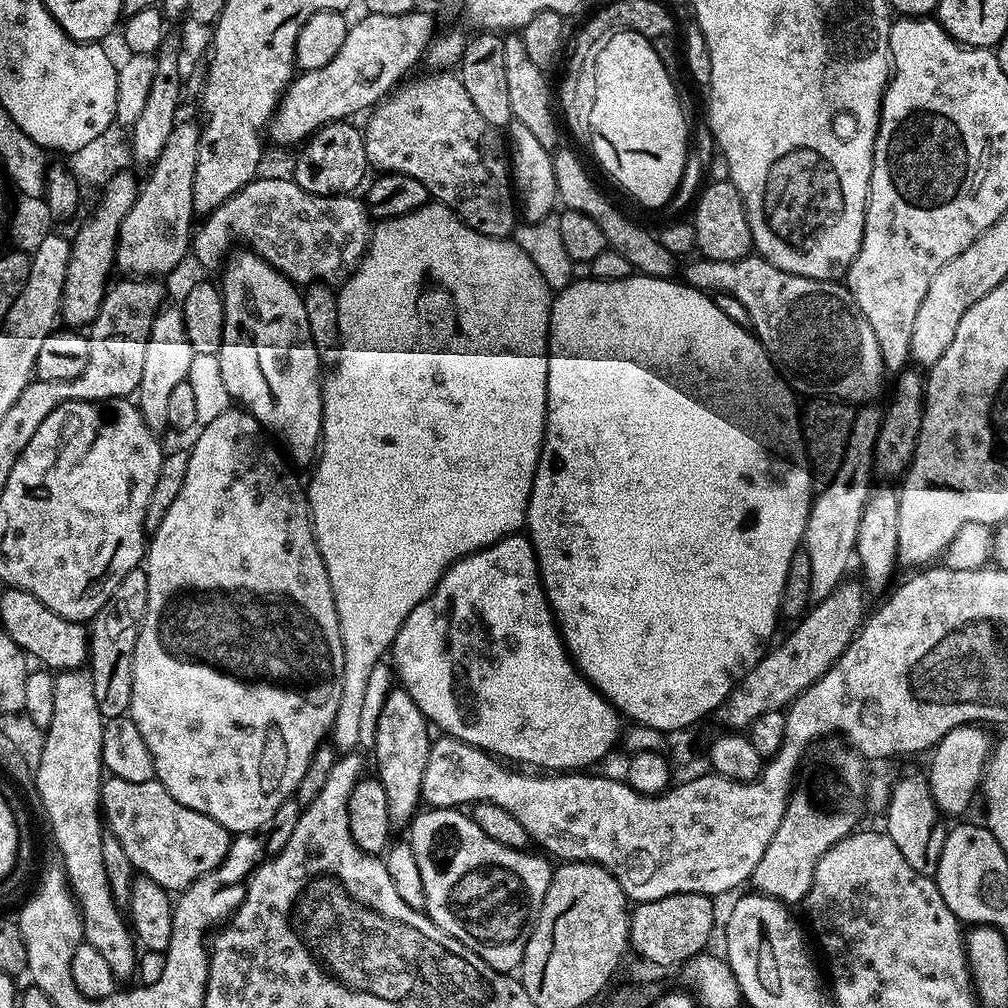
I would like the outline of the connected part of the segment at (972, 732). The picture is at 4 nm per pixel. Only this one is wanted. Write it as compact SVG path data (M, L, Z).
M963 724L950 730L950 734L943 736L931 749L932 761L926 767L928 785L938 810L945 817L962 815L981 791L984 770L994 747L993 737L988 737L983 731L987 732L980 724Z

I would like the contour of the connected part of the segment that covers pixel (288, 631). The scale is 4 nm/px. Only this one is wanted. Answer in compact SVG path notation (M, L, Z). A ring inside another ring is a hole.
M239 406L225 407L224 412L218 414L218 418L207 421L201 428L204 429L197 434L196 441L193 442L192 448L190 447L188 452L186 482L182 482L182 490L178 490L178 498L174 498L174 503L170 506L170 510L166 510L166 518L162 518L158 530L151 533L150 539L146 544L148 605L146 606L146 614L144 615L144 621L140 627L138 642L134 650L134 686L132 687L130 715L133 722L138 726L142 738L146 738L146 746L150 746L150 758L154 758L154 770L160 785L175 800L182 802L182 806L190 806L190 810L198 810L198 814L206 814L210 818L214 818L214 822L222 825L229 834L235 834L258 830L263 824L270 822L270 818L274 818L274 810L278 810L278 806L282 806L282 802L293 799L297 786L302 781L303 775L306 774L307 767L310 766L310 760L314 757L314 752L318 750L320 745L325 743L326 737L331 733L334 718L338 714L338 706L342 702L342 662L344 661L344 651L342 650L343 642L340 637L340 623L338 622L330 578L328 577L326 566L322 562L320 546L316 544L316 534L312 530L310 496L306 491L305 485L304 488L300 485L299 478L288 469L289 461L282 455L281 449L269 439L259 422L245 409Z

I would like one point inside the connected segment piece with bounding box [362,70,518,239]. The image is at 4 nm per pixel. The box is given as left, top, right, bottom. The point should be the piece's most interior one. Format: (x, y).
(427, 128)

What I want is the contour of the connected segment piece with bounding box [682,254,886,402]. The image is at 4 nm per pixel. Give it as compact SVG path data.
M755 254L746 255L734 262L695 259L687 261L689 264L684 268L683 283L700 292L721 292L738 298L738 302L746 306L746 314L750 314L751 331L758 343L766 349L780 375L797 393L805 392L812 396L808 398L845 402L868 402L876 398L884 384L884 376L886 377L882 350L878 350L878 342L874 339L874 330L870 330L870 322L866 322L862 310L858 310L854 298L843 283L786 274L786 270L778 270Z

